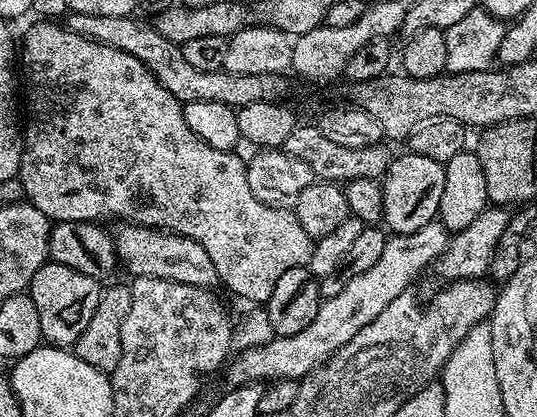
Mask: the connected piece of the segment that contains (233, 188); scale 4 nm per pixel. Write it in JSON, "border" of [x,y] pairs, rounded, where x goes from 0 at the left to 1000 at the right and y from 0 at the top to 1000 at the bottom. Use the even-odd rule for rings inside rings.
{"border":[[[65,50],[58,67],[50,74],[50,86],[43,94],[43,170],[50,177],[50,247],[47,237],[47,312],[43,326],[43,374],[39,376],[39,396],[35,398],[34,434],[47,470],[48,484],[58,487],[69,501],[76,501],[76,511],[84,511],[84,520],[102,535],[127,535],[128,530],[192,530],[197,516],[216,516],[222,530],[235,530],[253,537],[261,544],[292,544],[307,554],[322,554],[328,564],[343,564],[359,578],[367,578],[367,588],[374,588],[374,597],[382,597],[382,607],[389,607],[389,626],[397,626],[397,645],[404,645],[408,657],[408,679],[423,686],[438,707],[447,707],[453,717],[462,717],[462,729],[493,731],[501,722],[501,712],[508,703],[508,693],[516,686],[516,671],[538,645],[547,640],[572,640],[579,628],[579,597],[583,576],[575,568],[575,559],[568,559],[568,549],[561,549],[561,530],[553,530],[547,504],[531,496],[503,496],[486,482],[479,482],[479,472],[471,472],[471,453],[464,453],[464,424],[460,422],[460,393],[454,374],[445,374],[438,362],[413,362],[412,357],[397,357],[397,348],[389,348],[382,338],[374,338],[374,329],[367,329],[367,319],[359,319],[359,309],[352,309],[352,300],[345,300],[345,281],[341,278],[341,249],[322,233],[322,223],[315,223],[315,213],[307,213],[307,204],[300,204],[300,194],[285,180],[285,175],[264,151],[255,146],[255,137],[248,137],[240,127],[233,127],[225,118],[210,118],[194,103],[173,98],[156,84],[136,79],[115,53],[110,50]]]}

